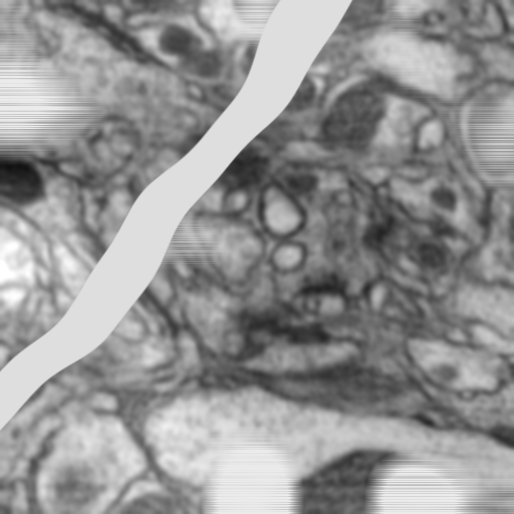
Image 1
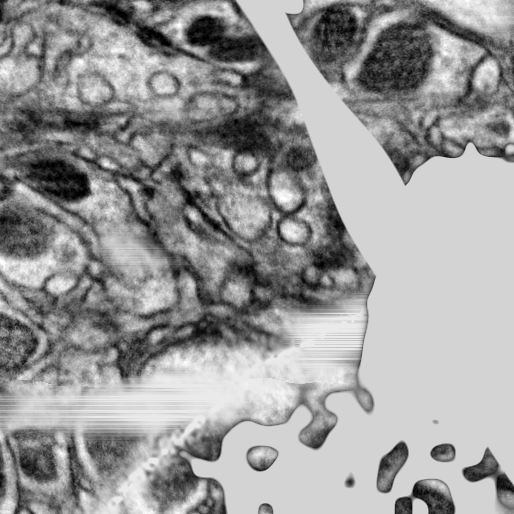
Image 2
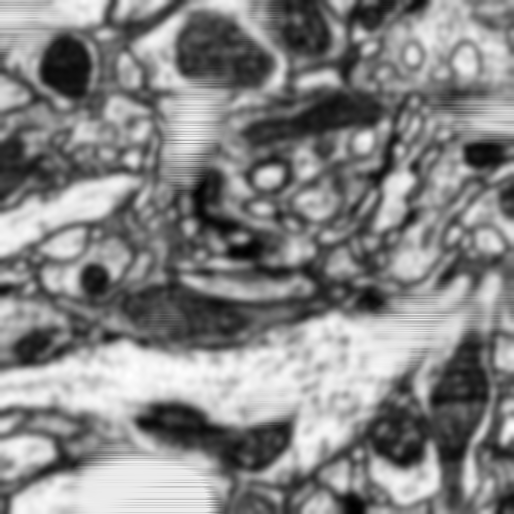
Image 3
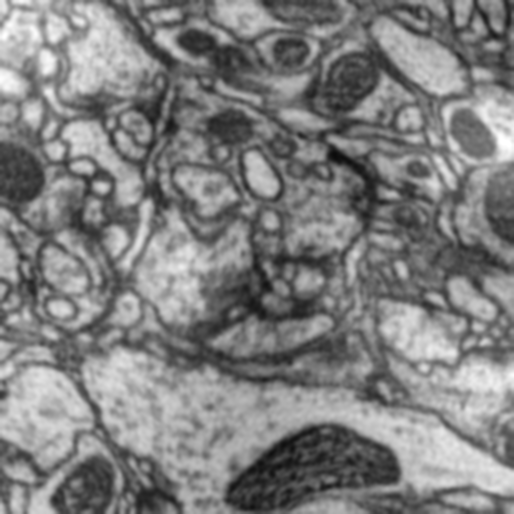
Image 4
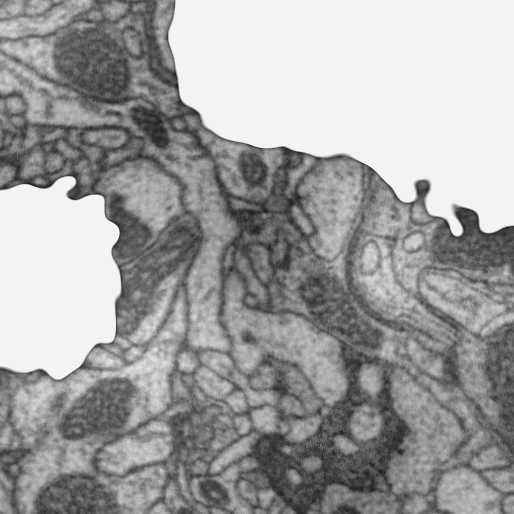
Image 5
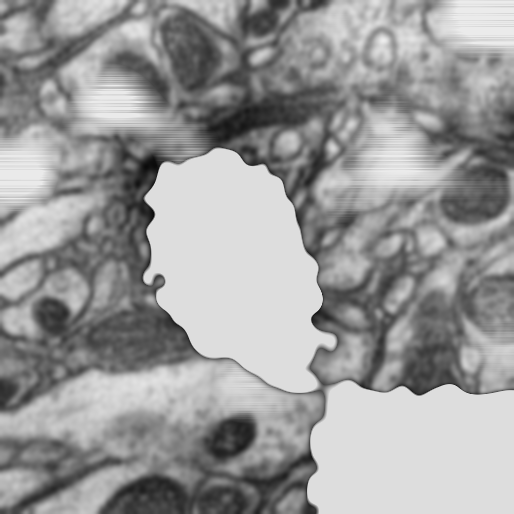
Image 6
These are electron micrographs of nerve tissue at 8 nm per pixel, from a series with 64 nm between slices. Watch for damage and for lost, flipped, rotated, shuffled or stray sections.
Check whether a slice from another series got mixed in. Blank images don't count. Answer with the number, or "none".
5

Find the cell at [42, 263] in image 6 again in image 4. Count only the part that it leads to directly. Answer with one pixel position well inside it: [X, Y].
[467, 297]

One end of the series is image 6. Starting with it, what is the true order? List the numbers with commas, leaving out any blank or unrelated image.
6, 3, 2, 1, 4

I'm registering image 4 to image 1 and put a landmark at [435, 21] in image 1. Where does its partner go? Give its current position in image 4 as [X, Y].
[425, 17]

